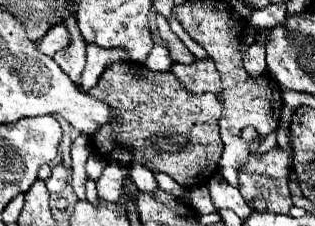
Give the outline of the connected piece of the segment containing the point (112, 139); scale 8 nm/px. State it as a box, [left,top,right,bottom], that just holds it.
[89,61,223,207]

